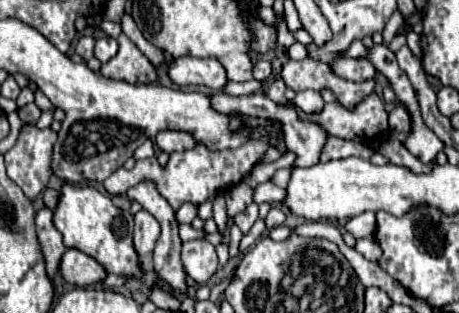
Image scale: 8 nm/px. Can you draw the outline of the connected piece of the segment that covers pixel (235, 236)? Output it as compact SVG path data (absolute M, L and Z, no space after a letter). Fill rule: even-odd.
M233 224L229 229L229 236L230 236L229 257L233 258L240 253L239 243L243 234L240 231L240 229L236 226L236 224Z

